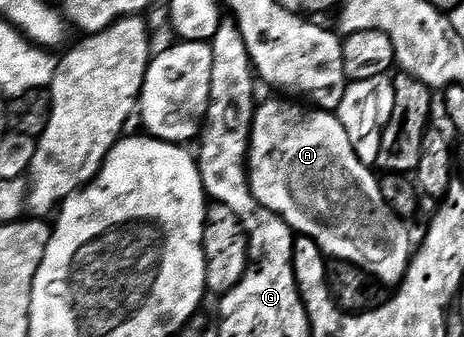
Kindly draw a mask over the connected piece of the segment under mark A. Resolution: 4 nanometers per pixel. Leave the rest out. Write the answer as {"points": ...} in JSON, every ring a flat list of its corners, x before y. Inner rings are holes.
{"points":[[288,99,276,100,280,101,268,101,265,105,263,102,252,118,252,136,246,162,252,198,263,209,281,217,299,236,316,242,321,254,349,261,365,269,370,276,377,277,384,285,399,286,414,252,414,241,412,245,412,237,408,234,409,226,396,217,394,211,390,211,388,197,376,182,377,174,369,166,363,165,358,155,354,155,350,135,346,135,346,127,342,127,339,116,326,109,301,107]]}

